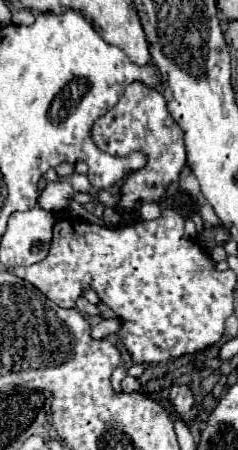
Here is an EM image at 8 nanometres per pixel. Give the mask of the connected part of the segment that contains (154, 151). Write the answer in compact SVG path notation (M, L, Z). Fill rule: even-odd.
M133 82L129 84L129 88L125 88L121 100L93 124L91 136L97 148L111 156L127 156L135 150L147 154L145 168L133 172L121 188L121 208L139 208L143 202L159 202L165 186L175 182L185 166L185 146L181 128L167 112L163 94L155 88L147 88L141 82Z

